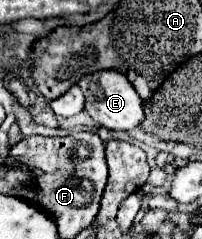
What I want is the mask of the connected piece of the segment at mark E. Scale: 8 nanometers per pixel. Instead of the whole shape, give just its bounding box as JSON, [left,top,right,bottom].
[76,70,144,130]

